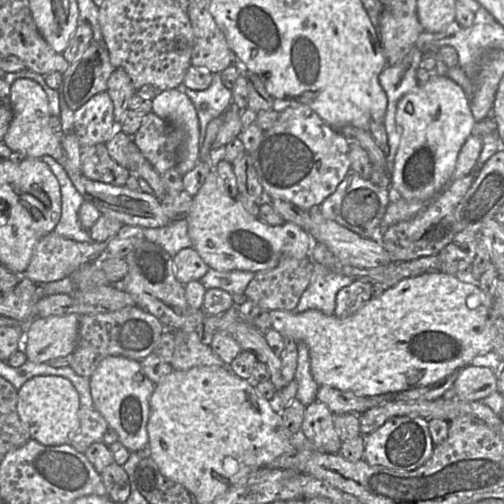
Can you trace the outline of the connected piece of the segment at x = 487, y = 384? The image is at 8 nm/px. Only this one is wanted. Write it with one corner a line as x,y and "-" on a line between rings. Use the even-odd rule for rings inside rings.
469,365
460,370
453,386
457,398
463,401
481,401
497,392
498,372
490,367
476,367

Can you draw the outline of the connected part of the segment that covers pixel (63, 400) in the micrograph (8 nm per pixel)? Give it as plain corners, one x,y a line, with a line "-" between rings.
35,376
18,391
17,412
31,439
46,446
70,443
80,427
79,394
70,380
61,376

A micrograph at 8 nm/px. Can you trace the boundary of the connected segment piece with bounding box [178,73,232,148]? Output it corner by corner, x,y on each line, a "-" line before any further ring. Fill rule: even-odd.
214,73
212,83
206,90
192,90
184,85
178,87
193,102
199,119
199,148
206,136
208,123
224,113
232,103
232,91
224,86
221,73

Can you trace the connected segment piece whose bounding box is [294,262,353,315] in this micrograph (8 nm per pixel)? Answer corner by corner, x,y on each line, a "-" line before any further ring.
314,262
310,282
302,293
294,312
315,309
325,315
333,315
338,291
352,282
353,278

